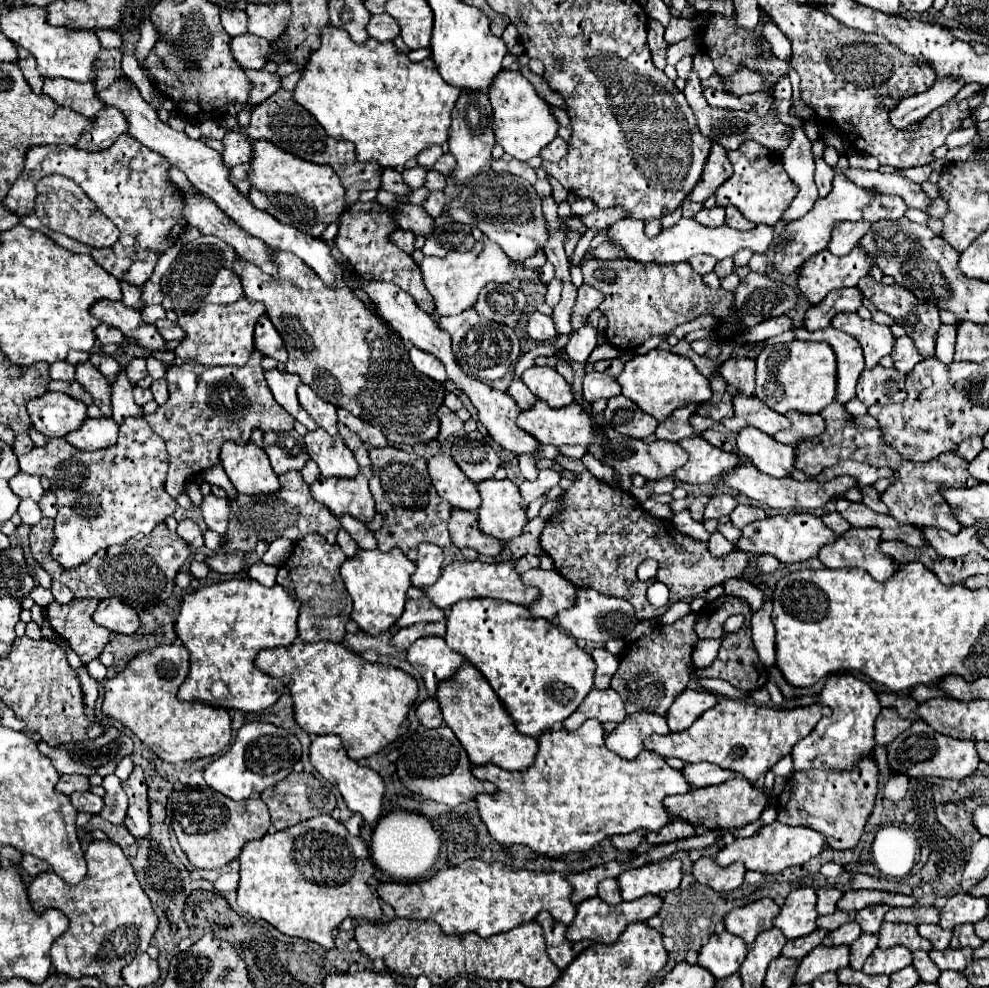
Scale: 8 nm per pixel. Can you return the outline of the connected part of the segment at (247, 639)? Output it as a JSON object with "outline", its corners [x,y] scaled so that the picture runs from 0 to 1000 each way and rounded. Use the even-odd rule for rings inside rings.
{"outline":[[[235,585],[188,601],[182,613],[180,628],[176,632],[176,640],[184,648],[186,656],[192,660],[192,682],[186,688],[186,694],[182,694],[180,706],[184,711],[201,711],[221,717],[237,717],[245,721],[263,721],[275,715],[287,700],[287,692],[263,680],[257,674],[257,666],[267,656],[291,654],[301,646],[301,615],[303,607],[285,593],[277,591],[271,595],[255,585]]]}

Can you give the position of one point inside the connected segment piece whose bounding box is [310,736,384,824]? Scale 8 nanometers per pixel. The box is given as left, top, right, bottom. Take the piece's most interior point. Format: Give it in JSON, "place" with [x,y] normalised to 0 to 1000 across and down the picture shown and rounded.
{"place":[365,797]}

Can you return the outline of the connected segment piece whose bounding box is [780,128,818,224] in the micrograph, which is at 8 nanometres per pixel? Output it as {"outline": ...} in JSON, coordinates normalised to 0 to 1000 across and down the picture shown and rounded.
{"outline":[[[803,130],[803,132],[805,132],[805,136],[801,138],[801,144],[799,144],[797,152],[791,156],[791,166],[797,174],[797,178],[801,180],[801,184],[807,188],[807,196],[801,202],[801,206],[797,209],[797,213],[793,213],[793,219],[789,223],[793,227],[811,221],[823,209],[823,204],[827,200],[827,192],[823,186],[821,144],[809,130]]]}

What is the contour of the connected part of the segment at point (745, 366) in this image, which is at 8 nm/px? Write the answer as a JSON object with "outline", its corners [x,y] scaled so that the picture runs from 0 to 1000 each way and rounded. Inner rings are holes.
{"outline":[[[736,362],[728,368],[728,381],[754,401],[762,401],[762,362]]]}

